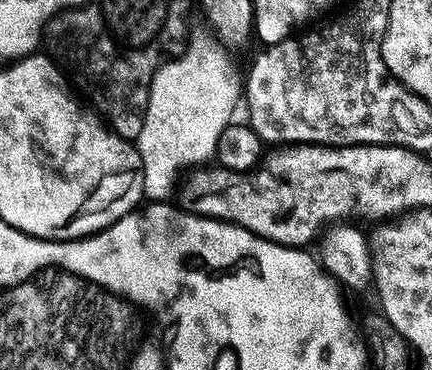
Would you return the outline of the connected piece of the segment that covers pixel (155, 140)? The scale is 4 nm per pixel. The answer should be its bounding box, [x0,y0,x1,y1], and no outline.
[135,45,243,199]

